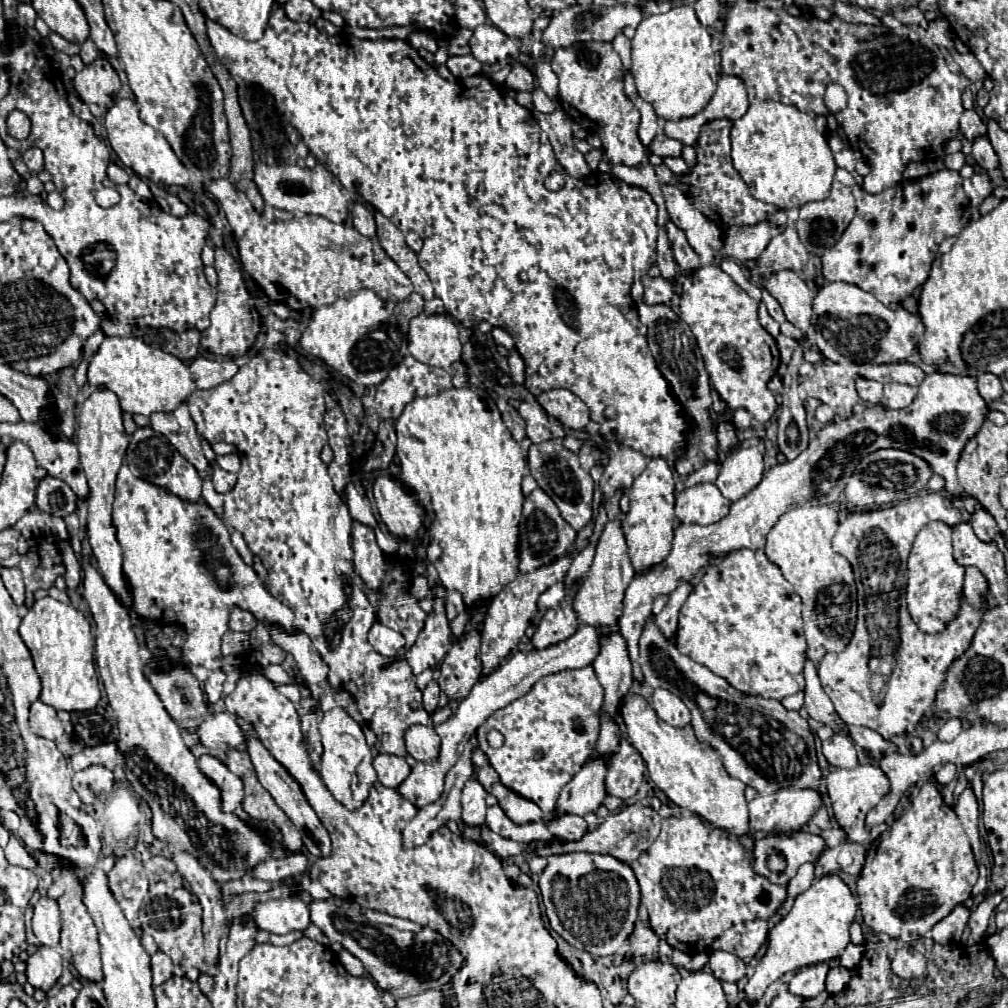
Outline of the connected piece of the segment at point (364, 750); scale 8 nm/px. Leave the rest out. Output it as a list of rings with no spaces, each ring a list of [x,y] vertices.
[[[333,707],[321,715],[321,719],[317,721],[317,729],[323,745],[323,757],[317,765],[323,785],[347,809],[359,807],[361,801],[367,797],[371,783],[375,783],[375,771],[371,767],[373,753],[371,747],[365,743],[361,727],[341,707]]]

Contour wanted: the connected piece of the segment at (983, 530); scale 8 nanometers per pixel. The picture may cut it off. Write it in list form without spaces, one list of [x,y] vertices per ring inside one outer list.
[[[977,509],[971,515],[969,527],[973,529],[975,537],[981,539],[981,541],[993,541],[997,537],[997,525],[995,525],[995,521],[985,511],[981,511],[981,509]]]

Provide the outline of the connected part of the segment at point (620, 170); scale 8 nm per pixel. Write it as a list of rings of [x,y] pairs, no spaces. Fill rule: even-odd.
[[[645,163],[643,167],[629,167],[628,169],[622,167],[621,164],[615,165],[612,167],[611,173],[631,187],[643,187],[655,199],[655,205],[659,207],[659,227],[663,227],[667,223],[667,213],[663,209],[663,193],[655,179],[655,169],[649,163]]]

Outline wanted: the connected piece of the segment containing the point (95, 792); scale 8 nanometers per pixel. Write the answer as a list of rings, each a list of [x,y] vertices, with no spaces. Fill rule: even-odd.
[[[87,767],[75,773],[73,789],[81,797],[81,801],[89,805],[101,793],[107,793],[113,789],[113,773],[105,767]]]

